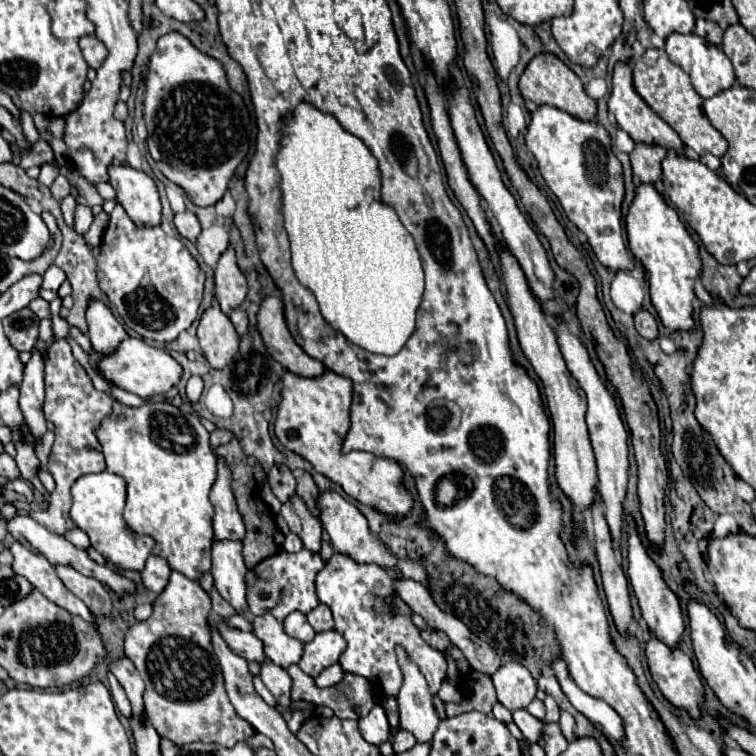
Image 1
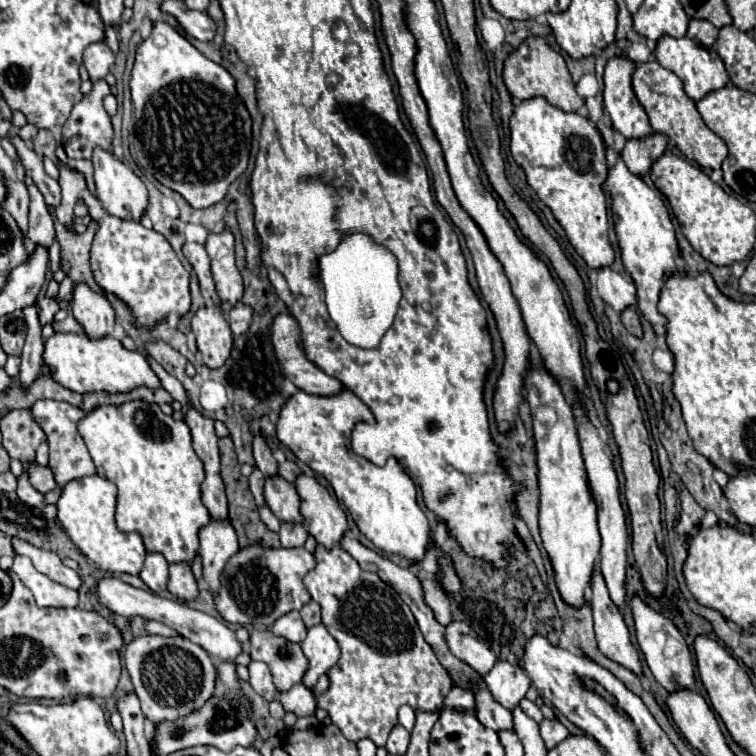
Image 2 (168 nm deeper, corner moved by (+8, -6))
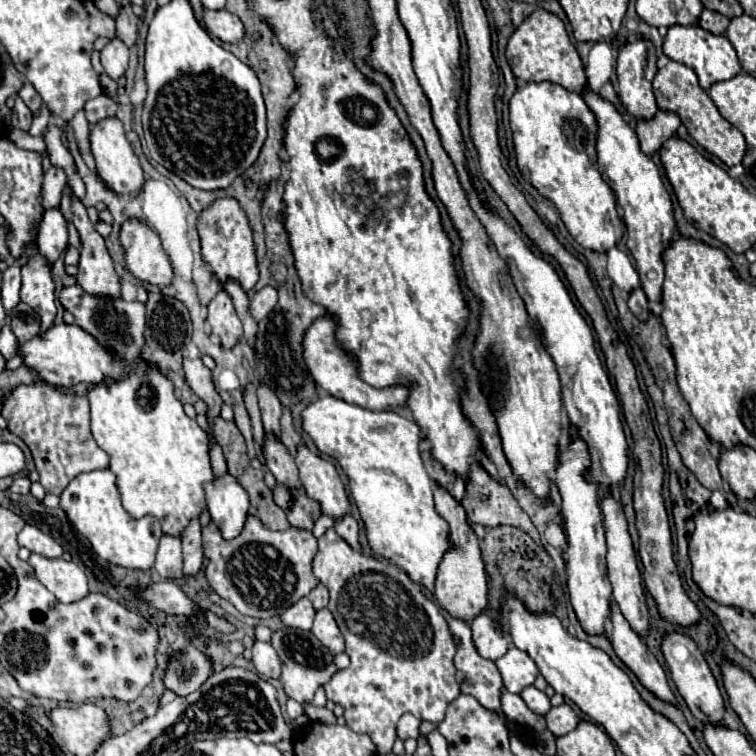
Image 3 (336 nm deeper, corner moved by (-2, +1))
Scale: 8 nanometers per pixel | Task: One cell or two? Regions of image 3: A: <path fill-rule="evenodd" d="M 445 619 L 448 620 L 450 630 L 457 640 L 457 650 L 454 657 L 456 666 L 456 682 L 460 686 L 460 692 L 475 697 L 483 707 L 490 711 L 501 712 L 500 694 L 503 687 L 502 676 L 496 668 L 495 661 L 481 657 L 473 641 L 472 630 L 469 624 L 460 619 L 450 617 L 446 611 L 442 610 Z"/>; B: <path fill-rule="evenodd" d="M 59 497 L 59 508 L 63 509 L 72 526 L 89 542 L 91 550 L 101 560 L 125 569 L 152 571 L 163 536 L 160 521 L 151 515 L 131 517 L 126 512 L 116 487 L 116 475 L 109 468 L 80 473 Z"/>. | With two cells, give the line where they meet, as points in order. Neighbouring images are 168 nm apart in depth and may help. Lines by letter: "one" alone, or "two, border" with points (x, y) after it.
A: one
B: one

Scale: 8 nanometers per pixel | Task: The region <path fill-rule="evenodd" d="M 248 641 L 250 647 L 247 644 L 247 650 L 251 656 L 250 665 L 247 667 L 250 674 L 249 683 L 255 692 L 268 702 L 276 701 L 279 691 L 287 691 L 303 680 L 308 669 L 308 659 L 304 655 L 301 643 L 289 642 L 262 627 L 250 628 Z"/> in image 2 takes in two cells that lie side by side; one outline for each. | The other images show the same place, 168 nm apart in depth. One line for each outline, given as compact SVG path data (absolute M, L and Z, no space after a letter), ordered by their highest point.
M250 628L247 650L251 660L268 665L276 689L287 691L303 680L308 669L308 659L304 655L301 643L289 642L276 636L268 628Z
M251 660L247 668L250 674L249 683L255 692L263 696L268 702L276 701L279 690L276 689L268 665L261 661Z

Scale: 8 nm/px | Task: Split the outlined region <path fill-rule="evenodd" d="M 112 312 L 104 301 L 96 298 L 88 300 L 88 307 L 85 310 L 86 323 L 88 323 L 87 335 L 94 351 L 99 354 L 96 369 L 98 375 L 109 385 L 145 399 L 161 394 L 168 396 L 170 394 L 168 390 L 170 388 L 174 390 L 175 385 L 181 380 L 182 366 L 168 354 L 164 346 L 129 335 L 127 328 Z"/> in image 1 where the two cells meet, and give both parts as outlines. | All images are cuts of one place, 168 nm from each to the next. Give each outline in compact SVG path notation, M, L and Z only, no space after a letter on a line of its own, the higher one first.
M90 298L85 310L87 335L94 351L108 354L116 349L124 338L129 336L127 328L116 319L113 311L100 299Z
M132 335L124 338L120 345L108 354L100 354L96 371L109 385L145 399L161 394L168 396L170 394L168 390L170 388L174 390L183 374L182 366L168 354L164 346L152 344Z

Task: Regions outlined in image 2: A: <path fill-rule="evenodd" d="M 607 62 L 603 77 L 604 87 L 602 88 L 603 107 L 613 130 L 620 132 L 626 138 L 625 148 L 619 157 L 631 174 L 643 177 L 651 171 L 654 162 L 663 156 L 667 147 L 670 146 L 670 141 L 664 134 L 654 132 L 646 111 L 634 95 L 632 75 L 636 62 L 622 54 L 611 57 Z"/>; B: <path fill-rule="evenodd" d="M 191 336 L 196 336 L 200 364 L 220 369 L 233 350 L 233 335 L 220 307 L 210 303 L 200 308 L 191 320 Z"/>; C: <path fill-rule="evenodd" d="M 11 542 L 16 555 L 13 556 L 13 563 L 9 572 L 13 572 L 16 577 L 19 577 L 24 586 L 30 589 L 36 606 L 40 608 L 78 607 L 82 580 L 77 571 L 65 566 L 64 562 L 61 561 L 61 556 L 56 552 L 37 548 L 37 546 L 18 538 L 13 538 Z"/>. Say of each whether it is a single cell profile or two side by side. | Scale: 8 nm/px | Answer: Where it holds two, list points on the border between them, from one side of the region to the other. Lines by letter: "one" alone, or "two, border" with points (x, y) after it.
A: two, border (655, 133), (640, 138), (626, 141)
B: one
C: two, border (16, 554), (24, 554), (39, 571), (51, 579), (78, 591)

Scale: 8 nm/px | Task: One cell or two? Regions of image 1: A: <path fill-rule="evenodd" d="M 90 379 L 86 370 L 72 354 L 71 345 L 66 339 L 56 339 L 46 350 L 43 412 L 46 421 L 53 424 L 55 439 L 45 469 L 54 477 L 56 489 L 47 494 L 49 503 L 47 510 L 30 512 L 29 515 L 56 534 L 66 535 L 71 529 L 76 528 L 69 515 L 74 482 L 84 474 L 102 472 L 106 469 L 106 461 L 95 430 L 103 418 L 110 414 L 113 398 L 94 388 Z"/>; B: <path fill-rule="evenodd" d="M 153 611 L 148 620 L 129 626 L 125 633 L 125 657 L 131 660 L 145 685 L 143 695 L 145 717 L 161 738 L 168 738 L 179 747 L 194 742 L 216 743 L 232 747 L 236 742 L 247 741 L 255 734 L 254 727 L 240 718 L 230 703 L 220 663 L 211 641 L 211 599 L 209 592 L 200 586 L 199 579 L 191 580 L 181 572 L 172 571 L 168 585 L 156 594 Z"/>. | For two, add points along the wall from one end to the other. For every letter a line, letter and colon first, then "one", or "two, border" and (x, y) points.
A: one
B: one

